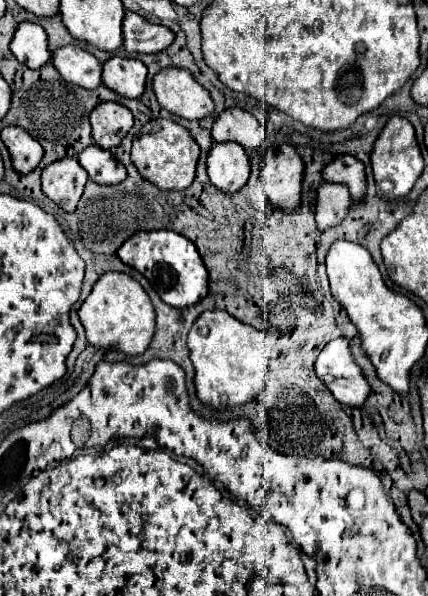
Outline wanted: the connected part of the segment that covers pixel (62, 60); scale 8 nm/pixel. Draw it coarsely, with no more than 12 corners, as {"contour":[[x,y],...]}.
{"contour":[[83,48],[51,50],[51,64],[81,88],[101,84],[101,62]]}

